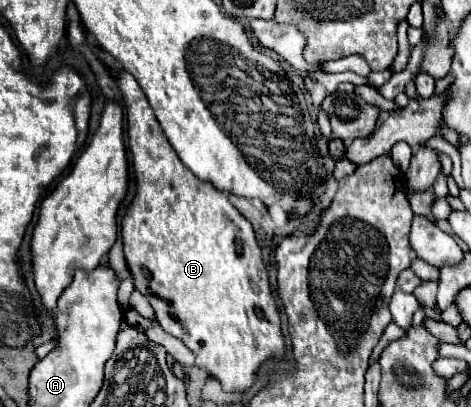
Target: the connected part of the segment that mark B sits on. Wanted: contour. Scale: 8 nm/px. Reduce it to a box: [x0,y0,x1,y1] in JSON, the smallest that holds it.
[117,69,285,391]

